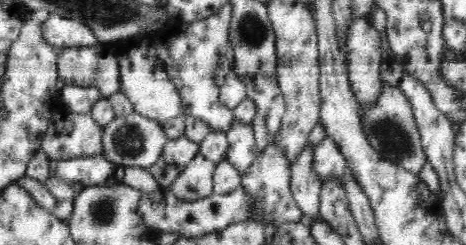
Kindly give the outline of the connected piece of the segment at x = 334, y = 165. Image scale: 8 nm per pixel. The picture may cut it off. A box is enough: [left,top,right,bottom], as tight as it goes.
[312,137,347,183]

